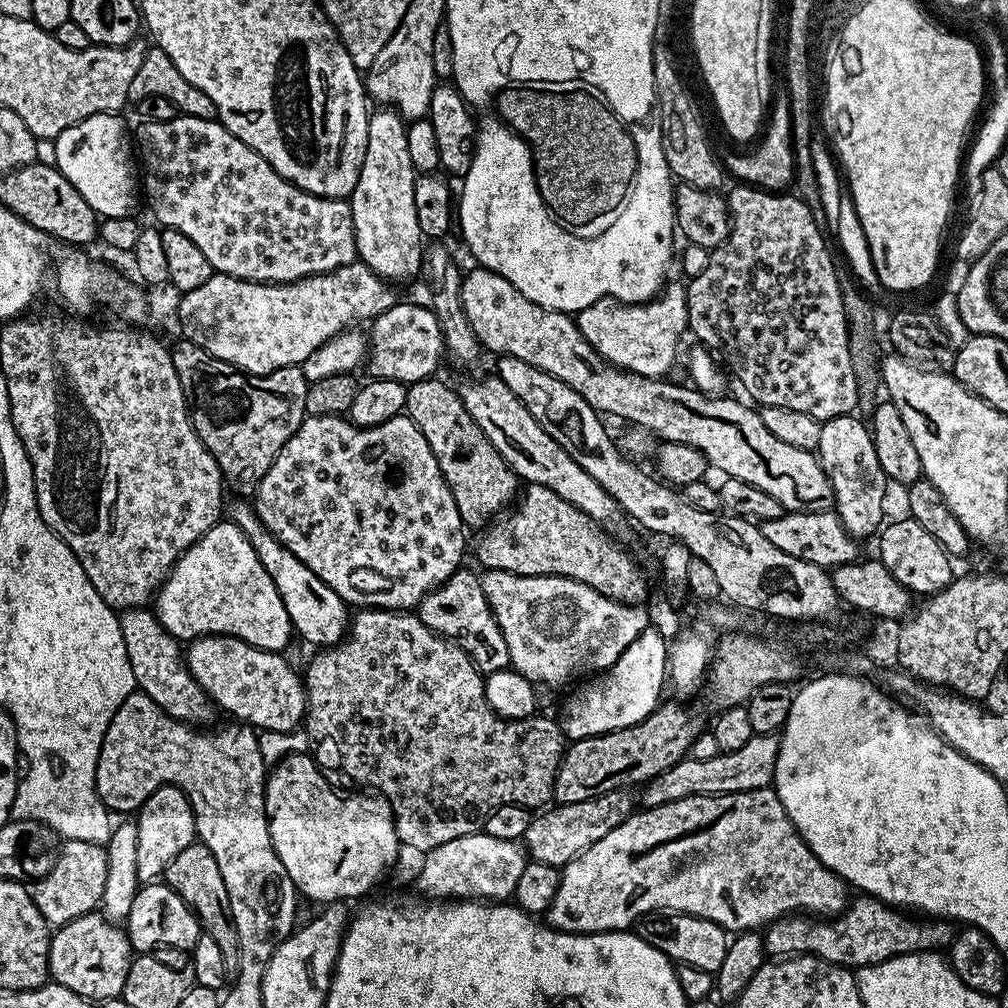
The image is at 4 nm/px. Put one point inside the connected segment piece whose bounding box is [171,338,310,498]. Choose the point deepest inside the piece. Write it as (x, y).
(243, 420)

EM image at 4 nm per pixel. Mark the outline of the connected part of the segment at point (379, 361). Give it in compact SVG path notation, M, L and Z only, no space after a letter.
M398 302L386 314L375 317L371 321L372 333L366 336L366 369L367 375L374 380L393 380L402 385L416 384L419 380L427 380L440 364L440 355L445 355L444 335L440 333L438 318L432 313L431 307L420 304L404 304Z

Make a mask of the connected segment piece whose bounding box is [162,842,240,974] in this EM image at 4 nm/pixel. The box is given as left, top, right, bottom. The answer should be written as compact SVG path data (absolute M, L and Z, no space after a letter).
M193 842L170 862L162 878L166 885L174 889L192 909L200 923L201 931L212 938L217 943L218 950L222 951L222 960L226 965L226 970L229 974L234 974L240 968L238 930L234 926L226 884L222 880L222 872L218 869L218 862L215 861L213 852L207 845Z

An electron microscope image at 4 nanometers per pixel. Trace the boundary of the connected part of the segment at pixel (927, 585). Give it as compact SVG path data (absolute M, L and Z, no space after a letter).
M910 518L903 519L883 525L878 536L878 541L880 540L878 558L884 563L886 570L890 570L890 574L894 574L894 578L902 582L904 588L917 597L927 598L942 590L954 579L954 571L952 572L954 560L946 554L946 550L942 550L942 546L938 546L937 540L929 532L918 526L918 522Z

